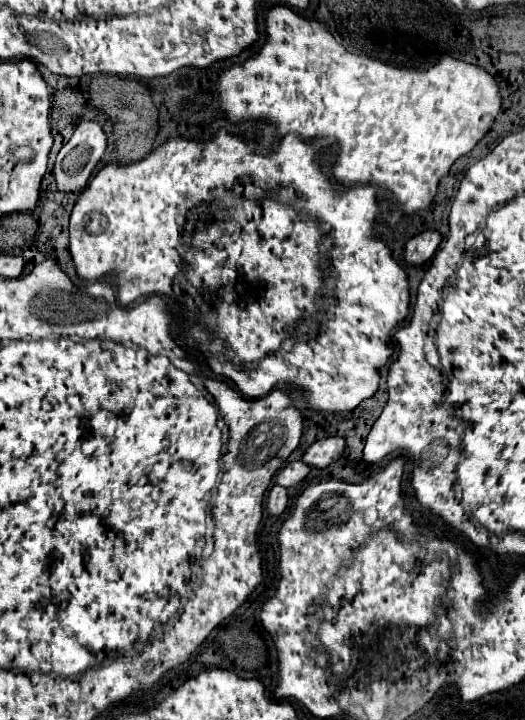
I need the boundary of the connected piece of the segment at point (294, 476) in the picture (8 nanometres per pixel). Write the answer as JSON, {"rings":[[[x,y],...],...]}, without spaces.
{"rings":[[[294,460],[294,462],[288,462],[288,464],[276,474],[274,482],[280,484],[280,486],[286,486],[286,488],[296,486],[296,484],[300,484],[302,480],[306,480],[306,476],[310,474],[310,470],[312,470],[312,466],[304,464],[302,460]]]}

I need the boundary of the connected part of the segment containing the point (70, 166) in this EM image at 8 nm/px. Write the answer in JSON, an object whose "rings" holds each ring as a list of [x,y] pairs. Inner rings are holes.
{"rings":[[[80,122],[72,138],[62,146],[54,166],[60,192],[82,192],[106,150],[104,130],[96,122]]]}

